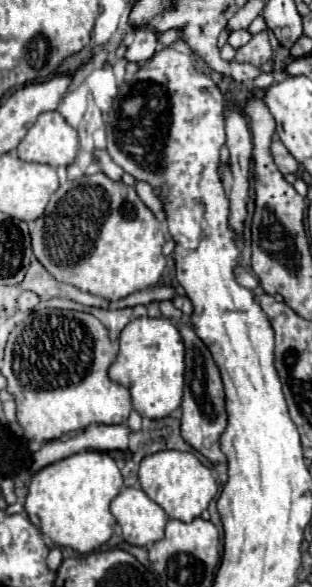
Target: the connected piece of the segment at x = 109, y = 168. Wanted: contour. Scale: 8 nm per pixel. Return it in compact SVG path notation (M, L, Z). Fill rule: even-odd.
M97 151L97 159L99 159L101 169L103 169L103 173L105 173L107 177L111 177L113 181L119 181L119 179L121 179L123 169L119 169L119 165L115 165L105 151Z

